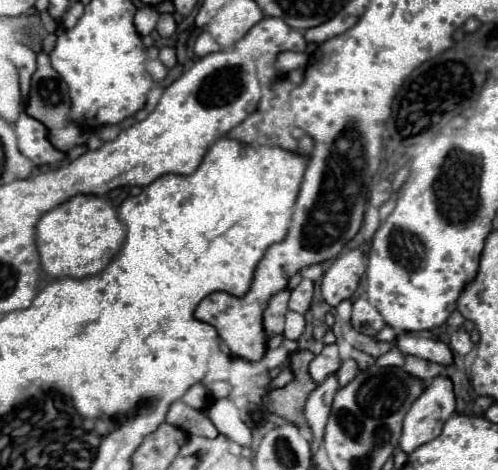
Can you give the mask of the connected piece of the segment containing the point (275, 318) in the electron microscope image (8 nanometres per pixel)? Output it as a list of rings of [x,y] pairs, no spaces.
[[[281,290],[269,298],[267,308],[263,312],[263,326],[267,332],[275,332],[275,334],[283,332],[283,318],[289,310],[287,302],[289,302],[289,290]]]

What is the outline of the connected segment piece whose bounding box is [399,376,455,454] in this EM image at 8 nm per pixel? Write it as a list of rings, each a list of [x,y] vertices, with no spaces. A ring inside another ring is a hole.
[[[447,376],[433,378],[433,382],[425,386],[425,392],[415,400],[403,420],[399,448],[405,454],[411,454],[421,444],[435,440],[441,434],[443,422],[447,422],[453,412],[455,396],[451,380]]]

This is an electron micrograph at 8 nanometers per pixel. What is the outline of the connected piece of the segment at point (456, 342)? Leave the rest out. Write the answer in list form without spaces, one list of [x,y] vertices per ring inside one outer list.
[[[459,328],[459,330],[455,330],[455,332],[451,334],[451,338],[449,338],[449,346],[451,346],[451,350],[453,350],[455,354],[461,354],[461,356],[469,354],[471,348],[473,348],[471,338],[469,338],[469,334],[467,334],[463,328]]]

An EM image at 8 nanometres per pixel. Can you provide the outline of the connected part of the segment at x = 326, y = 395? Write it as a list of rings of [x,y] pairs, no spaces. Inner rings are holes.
[[[329,374],[309,396],[307,404],[305,404],[305,418],[309,422],[309,428],[313,432],[313,442],[311,448],[313,452],[319,448],[321,444],[321,436],[323,436],[323,426],[327,424],[327,416],[331,410],[331,402],[335,392],[339,390],[337,384],[337,374]]]

